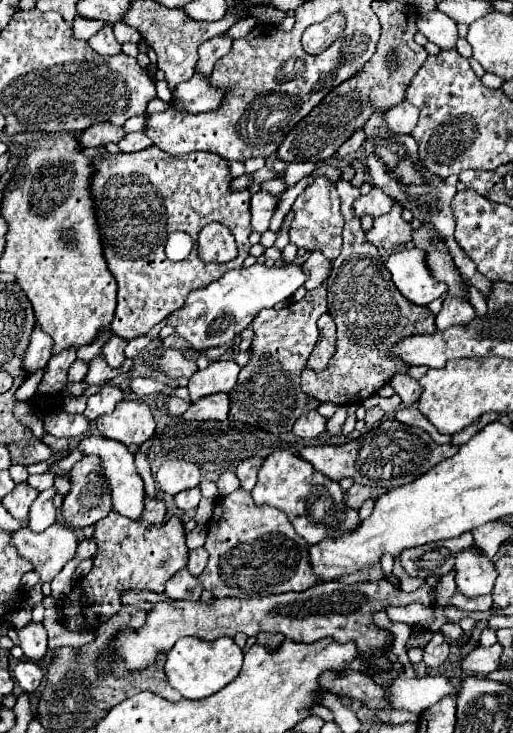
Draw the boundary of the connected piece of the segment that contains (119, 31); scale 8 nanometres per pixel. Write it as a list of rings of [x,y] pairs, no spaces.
[[[118,22],[118,24],[114,24],[114,36],[116,36],[116,40],[118,42],[140,42],[140,34],[138,34],[138,30],[134,30],[134,28],[130,28],[126,22]]]

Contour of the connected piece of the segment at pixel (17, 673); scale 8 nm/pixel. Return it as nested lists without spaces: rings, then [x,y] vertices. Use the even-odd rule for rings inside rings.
[[[20,660],[20,662],[16,664],[16,668],[14,668],[14,678],[16,678],[16,682],[18,682],[20,688],[22,688],[24,692],[28,692],[28,694],[32,694],[32,692],[40,686],[42,676],[44,676],[44,674],[42,674],[40,666],[34,664],[34,662],[30,662],[30,660]]]

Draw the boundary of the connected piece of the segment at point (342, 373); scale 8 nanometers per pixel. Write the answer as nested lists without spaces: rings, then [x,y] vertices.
[[[348,180],[336,182],[338,194],[342,198],[344,214],[344,248],[340,256],[332,262],[332,274],[326,282],[328,290],[328,312],[336,322],[338,340],[336,354],[328,368],[314,372],[310,368],[302,370],[302,392],[314,396],[320,402],[332,402],[338,406],[348,406],[372,396],[378,388],[388,384],[394,374],[406,372],[408,366],[400,360],[390,360],[388,350],[412,334],[432,334],[436,332],[434,314],[426,306],[414,306],[396,290],[378,248],[364,240],[364,230],[360,218],[354,216],[354,200],[360,190]]]

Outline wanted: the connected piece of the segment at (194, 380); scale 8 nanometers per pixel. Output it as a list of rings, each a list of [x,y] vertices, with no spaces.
[[[232,360],[224,362],[212,362],[206,370],[198,370],[190,380],[188,380],[188,392],[190,392],[190,400],[196,402],[204,396],[210,394],[218,394],[218,392],[230,392],[236,384],[240,366]]]

